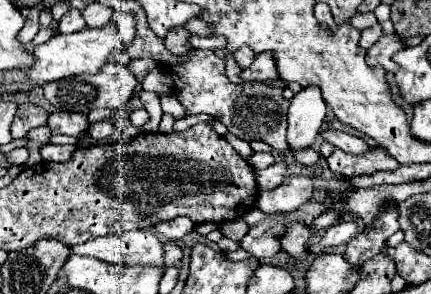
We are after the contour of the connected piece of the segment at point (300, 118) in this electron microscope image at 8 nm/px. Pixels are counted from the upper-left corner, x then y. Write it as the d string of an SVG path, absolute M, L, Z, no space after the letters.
M306 87L290 99L288 143L290 149L304 149L314 143L326 117L326 103L316 87Z

